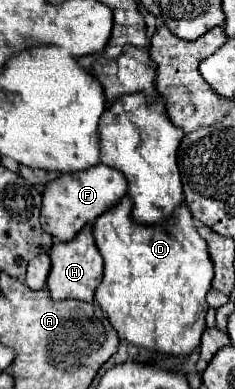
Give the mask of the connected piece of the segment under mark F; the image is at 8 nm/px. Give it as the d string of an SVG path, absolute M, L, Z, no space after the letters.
M103 163L81 173L65 173L49 181L43 191L41 227L49 235L53 235L55 241L71 241L83 229L83 225L95 221L101 213L109 211L109 207L117 205L125 195L127 195L125 175Z

